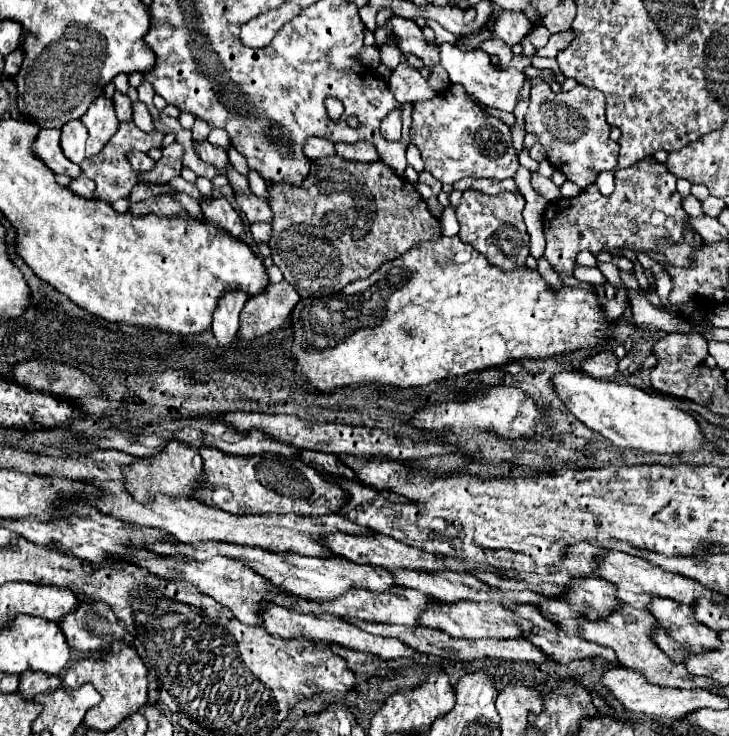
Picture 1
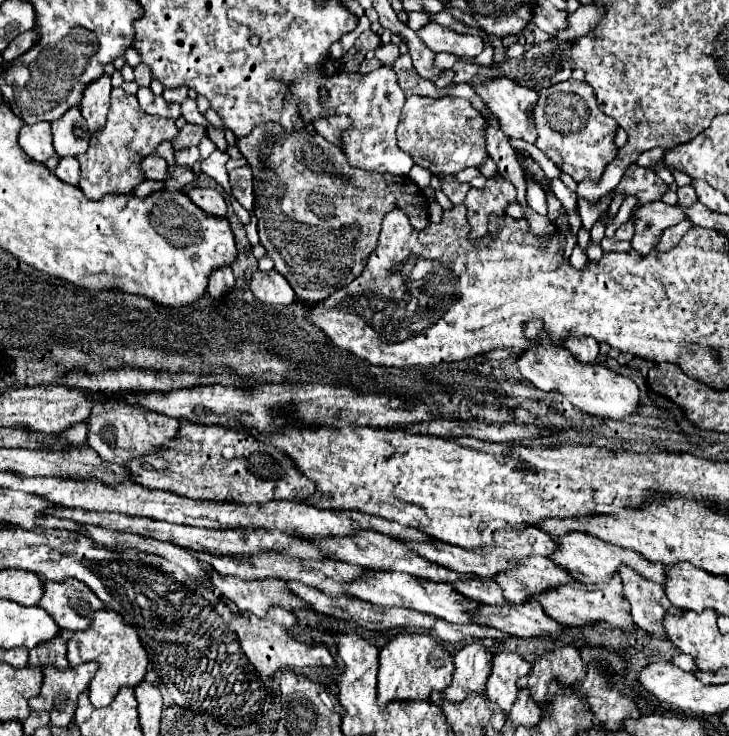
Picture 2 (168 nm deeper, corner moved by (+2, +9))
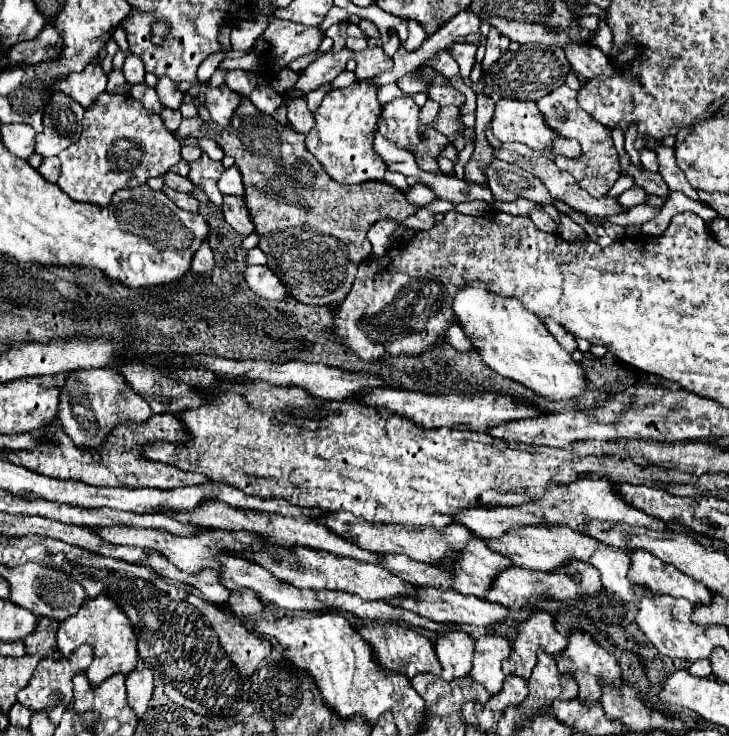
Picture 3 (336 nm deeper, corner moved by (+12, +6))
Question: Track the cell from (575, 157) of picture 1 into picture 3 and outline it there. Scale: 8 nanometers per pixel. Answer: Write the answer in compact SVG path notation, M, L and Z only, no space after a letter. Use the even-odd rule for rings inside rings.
M562 85L558 89L554 89L552 93L544 95L538 101L538 109L544 115L544 121L552 127L552 131L560 137L566 139L576 139L582 145L582 155L576 159L566 159L560 157L556 153L544 153L550 161L554 161L558 165L560 171L568 171L582 189L586 189L592 197L602 197L610 191L610 187L618 181L620 177L620 165L618 165L618 151L612 143L612 129L600 125L596 119L588 117L588 113L584 113L578 103L576 103L576 91L572 91L568 85Z

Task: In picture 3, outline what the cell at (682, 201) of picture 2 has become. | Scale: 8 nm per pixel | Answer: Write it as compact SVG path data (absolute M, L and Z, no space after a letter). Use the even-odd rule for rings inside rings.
M630 165L630 169L628 169L626 173L632 175L634 181L636 181L636 185L644 187L646 193L656 195L656 197L668 201L668 197L670 197L670 189L668 189L668 185L664 183L664 179L660 177L660 173L648 173L646 169L644 169L644 171L638 171L634 165Z

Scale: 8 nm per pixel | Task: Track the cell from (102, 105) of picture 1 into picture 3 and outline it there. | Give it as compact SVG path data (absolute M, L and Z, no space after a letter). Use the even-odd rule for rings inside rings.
M94 61L82 73L70 73L64 81L60 81L58 89L66 97L70 97L72 101L76 101L84 109L88 109L96 103L98 95L102 91L106 91L106 73L98 65L98 61Z

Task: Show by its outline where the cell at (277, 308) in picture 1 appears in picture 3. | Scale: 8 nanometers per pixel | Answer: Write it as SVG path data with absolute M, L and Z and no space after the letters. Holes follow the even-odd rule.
M266 265L248 267L246 269L246 283L260 299L282 301L288 295L284 285L282 285L282 281Z

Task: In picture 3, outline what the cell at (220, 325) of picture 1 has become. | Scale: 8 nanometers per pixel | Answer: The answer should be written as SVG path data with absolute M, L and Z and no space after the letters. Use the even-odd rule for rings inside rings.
M204 243L198 251L196 251L196 257L192 261L192 271L198 273L198 275L206 275L214 269L214 257L212 257L212 249L208 247L208 243Z

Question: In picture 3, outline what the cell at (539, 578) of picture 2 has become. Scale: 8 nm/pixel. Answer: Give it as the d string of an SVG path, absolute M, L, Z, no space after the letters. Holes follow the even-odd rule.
M470 541L468 549L460 553L456 569L452 569L452 575L456 577L454 589L464 595L486 597L492 589L494 579L510 565L514 565L510 557L488 549L482 541Z

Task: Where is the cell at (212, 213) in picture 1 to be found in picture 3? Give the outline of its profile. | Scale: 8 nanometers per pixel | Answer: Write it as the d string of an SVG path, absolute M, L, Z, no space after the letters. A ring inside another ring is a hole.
M164 189L164 193L184 211L196 213L200 209L200 201L194 195L190 195L190 193L180 193L180 191L172 191L172 189Z

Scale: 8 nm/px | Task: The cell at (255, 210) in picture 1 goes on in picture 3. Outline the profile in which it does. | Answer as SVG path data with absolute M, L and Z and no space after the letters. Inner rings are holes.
M232 165L230 169L226 169L218 181L220 193L222 195L242 195L244 193L244 185L242 185L242 177L240 171L236 169L236 165Z

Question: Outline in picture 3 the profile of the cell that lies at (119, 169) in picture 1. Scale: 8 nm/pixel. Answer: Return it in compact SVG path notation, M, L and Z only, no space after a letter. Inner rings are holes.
M102 93L92 105L92 109L86 109L84 113L84 129L76 143L72 143L68 149L64 149L58 157L62 161L58 187L74 201L82 203L94 203L94 205L110 205L112 195L126 187L140 187L150 177L164 175L170 167L174 167L180 161L180 143L174 137L172 131L168 131L162 123L160 115L148 115L146 109L132 97L132 95L112 95Z

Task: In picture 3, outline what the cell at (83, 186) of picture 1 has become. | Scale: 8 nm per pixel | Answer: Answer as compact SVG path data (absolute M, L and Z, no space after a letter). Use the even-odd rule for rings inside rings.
M46 157L44 163L38 167L38 171L46 181L56 183L60 177L60 159L58 157Z

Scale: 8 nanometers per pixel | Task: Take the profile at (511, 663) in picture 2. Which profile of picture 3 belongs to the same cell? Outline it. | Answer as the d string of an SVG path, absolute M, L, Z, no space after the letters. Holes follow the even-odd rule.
M482 637L476 641L476 657L472 661L472 673L470 677L484 685L484 689L492 695L500 693L504 685L504 673L502 673L502 663L508 659L512 653L510 643L504 637Z

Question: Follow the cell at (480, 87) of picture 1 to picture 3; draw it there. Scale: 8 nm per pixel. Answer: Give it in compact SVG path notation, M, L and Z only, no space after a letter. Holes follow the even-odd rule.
M500 99L496 103L496 111L494 111L494 119L490 123L492 127L492 133L498 141L502 143L508 143L508 141L514 141L514 143L522 143L522 145L528 145L536 151L544 151L548 147L552 147L556 153L560 155L566 155L566 157L578 157L580 155L580 145L576 141L570 141L570 139L560 139L548 125L546 121L542 119L542 113L538 111L536 103L534 101L518 101L518 99Z

